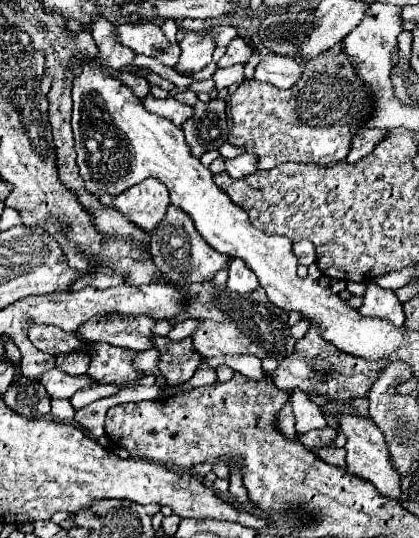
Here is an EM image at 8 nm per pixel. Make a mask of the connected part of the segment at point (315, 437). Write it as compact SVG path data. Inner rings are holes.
M323 427L317 431L309 431L305 435L297 436L297 440L305 447L335 447L335 437L339 435L337 429L333 427Z

